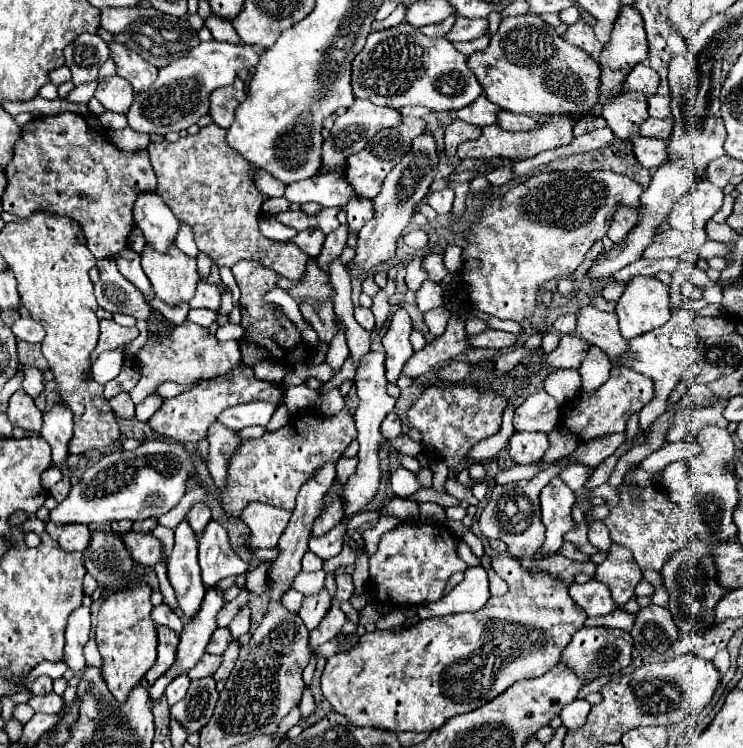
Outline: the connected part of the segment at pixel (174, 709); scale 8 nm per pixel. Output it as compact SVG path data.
M201 678L191 682L187 696L179 702L171 706L171 716L189 732L199 732L211 718L215 702L217 702L219 694L215 690L215 680L209 678Z

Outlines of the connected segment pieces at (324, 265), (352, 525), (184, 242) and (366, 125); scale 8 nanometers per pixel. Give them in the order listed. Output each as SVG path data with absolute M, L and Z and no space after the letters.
M339 226L335 232L331 232L327 238L325 238L325 244L323 244L323 250L321 254L317 256L317 266L325 272L329 272L329 264L333 260L337 260L341 256L341 250L345 248L345 242L347 242L347 226Z
M373 511L373 512L360 512L354 515L348 522L348 532L353 533L355 530L360 532L360 534L366 530L373 528L378 519L379 519L380 512Z
M179 222L179 232L177 232L175 244L189 256L197 256L197 252L199 252L195 246L195 240L193 240L193 230L185 222Z
M355 100L355 104L351 108L347 108L345 114L337 116L337 120L333 122L329 138L323 140L323 146L321 146L321 166L323 168L343 166L345 158L349 158L351 154L355 154L361 148L365 148L367 140L371 140L379 130L389 128L389 126L397 126L399 122L401 122L401 116L399 116L397 110L375 106L369 100Z

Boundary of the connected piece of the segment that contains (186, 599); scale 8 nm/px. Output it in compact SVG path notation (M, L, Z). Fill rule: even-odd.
M185 520L175 528L175 546L167 558L167 574L185 622L193 620L201 608L205 584L197 564L197 538Z

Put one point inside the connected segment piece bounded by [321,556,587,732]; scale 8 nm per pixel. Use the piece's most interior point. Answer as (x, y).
(415, 679)

